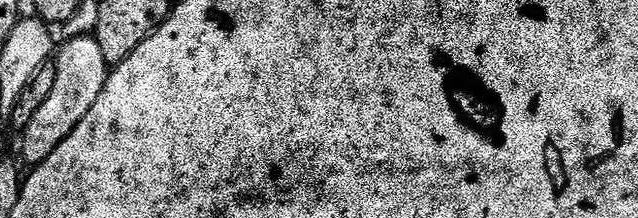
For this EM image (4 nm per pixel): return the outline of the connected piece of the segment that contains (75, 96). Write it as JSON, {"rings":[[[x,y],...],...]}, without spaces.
{"rings":[[[95,35],[79,36],[73,40],[64,40],[54,56],[56,77],[54,90],[50,90],[50,98],[42,102],[38,114],[30,118],[30,126],[22,130],[22,156],[29,167],[36,167],[46,160],[62,144],[62,142],[90,114],[90,106],[98,102],[98,94],[102,94],[102,86],[106,86],[110,65],[102,58],[102,50],[98,50]]]}

